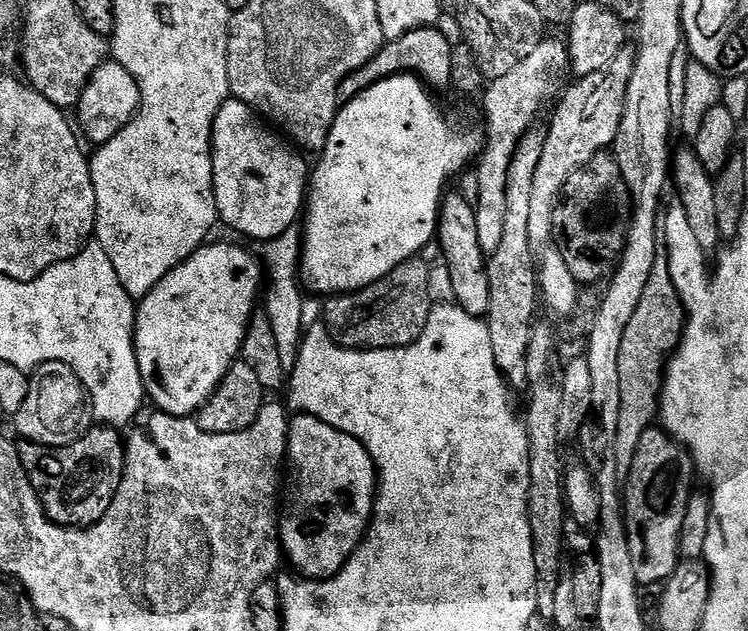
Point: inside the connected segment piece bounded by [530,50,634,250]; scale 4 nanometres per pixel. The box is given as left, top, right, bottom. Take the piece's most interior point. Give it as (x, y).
(587, 120)

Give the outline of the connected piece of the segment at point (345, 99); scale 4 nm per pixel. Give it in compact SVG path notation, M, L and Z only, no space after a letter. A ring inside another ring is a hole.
M439 27L419 28L402 38L385 43L377 56L357 72L352 72L338 86L337 105L343 106L352 101L359 92L366 91L372 84L385 80L387 76L411 74L420 77L425 85L436 88L448 88L452 82L452 49L453 45L439 32Z

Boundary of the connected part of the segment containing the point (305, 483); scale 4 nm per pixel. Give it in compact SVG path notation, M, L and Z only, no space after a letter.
M296 414L288 425L286 464L292 467L292 501L288 517L279 521L280 543L301 577L327 578L335 575L360 547L374 516L374 497L378 492L378 469L362 441L340 432L313 416Z

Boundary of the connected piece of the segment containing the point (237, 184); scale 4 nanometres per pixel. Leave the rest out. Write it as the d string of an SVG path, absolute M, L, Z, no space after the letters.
M229 98L216 111L210 137L212 186L219 219L259 242L278 238L301 219L310 187L309 165L307 168L275 131L267 132L263 126L257 113L240 100Z

